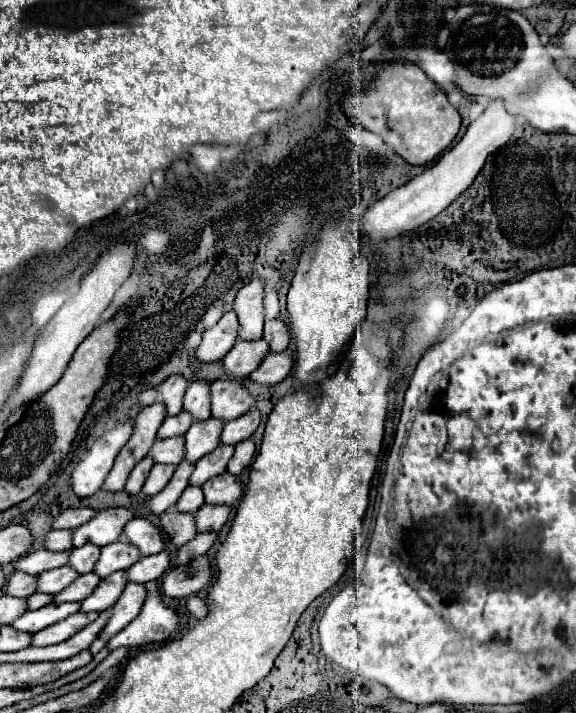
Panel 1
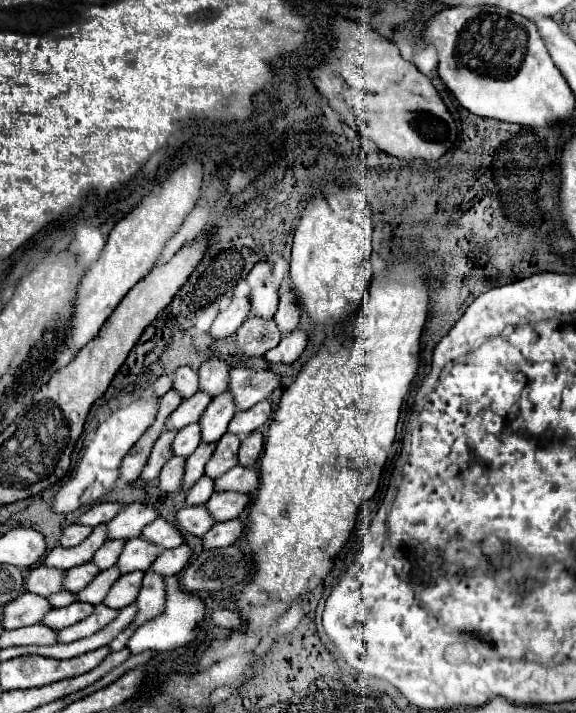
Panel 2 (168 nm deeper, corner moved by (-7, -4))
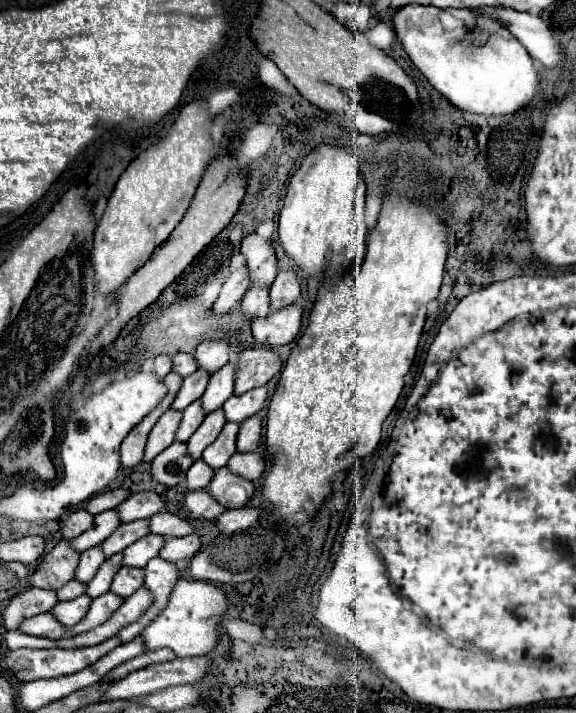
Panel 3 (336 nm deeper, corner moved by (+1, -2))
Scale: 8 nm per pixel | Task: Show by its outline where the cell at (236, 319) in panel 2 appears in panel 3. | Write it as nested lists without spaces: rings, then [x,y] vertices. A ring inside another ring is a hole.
[[[240,267],[238,271],[234,271],[226,283],[222,285],[222,291],[212,307],[214,313],[222,315],[222,313],[228,313],[246,293],[246,289],[250,287],[250,277],[248,277],[248,269],[246,267]]]

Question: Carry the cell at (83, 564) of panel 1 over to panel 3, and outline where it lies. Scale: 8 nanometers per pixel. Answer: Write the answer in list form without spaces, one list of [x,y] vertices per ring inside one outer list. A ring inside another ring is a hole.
[[[140,519],[140,521],[132,521],[132,523],[122,523],[104,543],[102,549],[106,553],[106,557],[112,557],[114,553],[122,553],[128,545],[132,545],[134,541],[146,537],[150,533],[150,521],[148,519]]]

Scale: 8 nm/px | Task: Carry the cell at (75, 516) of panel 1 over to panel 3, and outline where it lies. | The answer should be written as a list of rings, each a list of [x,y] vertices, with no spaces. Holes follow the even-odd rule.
[[[118,487],[118,489],[112,489],[112,491],[106,491],[106,493],[100,493],[96,497],[92,497],[88,503],[86,503],[86,509],[92,513],[92,515],[98,515],[102,511],[108,511],[108,509],[116,509],[126,497],[130,495],[130,491]]]

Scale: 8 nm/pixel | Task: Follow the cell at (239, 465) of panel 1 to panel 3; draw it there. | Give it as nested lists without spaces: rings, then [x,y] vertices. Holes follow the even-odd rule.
[[[258,415],[248,417],[242,425],[240,425],[240,433],[238,433],[238,451],[246,453],[246,451],[256,451],[262,439],[262,419]]]

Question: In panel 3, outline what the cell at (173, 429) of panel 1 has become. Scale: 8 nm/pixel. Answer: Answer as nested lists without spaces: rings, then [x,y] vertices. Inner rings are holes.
[[[196,369],[192,375],[188,375],[182,383],[182,389],[178,391],[174,403],[172,403],[172,409],[180,409],[184,411],[192,401],[200,399],[202,393],[206,391],[208,387],[208,381],[210,381],[210,375],[204,373],[204,369]]]

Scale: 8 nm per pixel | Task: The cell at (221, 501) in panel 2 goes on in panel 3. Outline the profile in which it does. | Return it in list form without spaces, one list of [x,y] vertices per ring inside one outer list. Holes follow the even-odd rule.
[[[220,467],[216,469],[208,491],[212,493],[212,497],[216,497],[216,501],[220,501],[226,509],[234,509],[234,507],[244,507],[252,495],[254,495],[254,483],[250,483],[244,477],[234,475],[228,467]]]

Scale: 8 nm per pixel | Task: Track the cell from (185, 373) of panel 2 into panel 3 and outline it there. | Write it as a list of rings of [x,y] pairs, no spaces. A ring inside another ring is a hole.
[[[176,353],[174,357],[172,357],[172,363],[174,363],[174,371],[176,373],[180,373],[182,377],[188,377],[190,373],[194,373],[196,371],[196,359],[194,359],[194,355],[190,355],[190,353]]]

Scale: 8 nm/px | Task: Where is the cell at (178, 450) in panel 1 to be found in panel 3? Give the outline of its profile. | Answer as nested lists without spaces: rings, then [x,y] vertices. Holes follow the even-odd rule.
[[[202,399],[192,401],[192,403],[184,409],[182,423],[180,423],[178,431],[176,431],[176,441],[188,441],[188,437],[192,437],[192,433],[200,427],[204,415],[206,415],[206,411],[202,409]]]

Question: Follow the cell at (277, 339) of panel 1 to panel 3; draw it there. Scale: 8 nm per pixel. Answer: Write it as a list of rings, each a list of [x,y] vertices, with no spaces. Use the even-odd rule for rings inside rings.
[[[280,269],[272,287],[270,287],[270,309],[282,309],[292,301],[300,299],[298,273],[292,269]]]

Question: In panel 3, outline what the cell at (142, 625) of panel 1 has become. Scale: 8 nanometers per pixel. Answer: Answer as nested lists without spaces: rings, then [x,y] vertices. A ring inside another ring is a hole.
[[[180,579],[170,595],[166,609],[144,629],[142,637],[148,649],[168,647],[176,653],[176,657],[198,657],[216,649],[220,641],[218,623],[228,609],[228,599],[222,589],[208,581]]]

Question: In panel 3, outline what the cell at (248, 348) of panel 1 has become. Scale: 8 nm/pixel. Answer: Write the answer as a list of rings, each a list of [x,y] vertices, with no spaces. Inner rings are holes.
[[[252,285],[246,295],[242,297],[242,313],[248,317],[248,319],[254,319],[254,317],[262,317],[264,313],[270,313],[270,299],[268,299],[268,287],[258,287],[258,285]]]

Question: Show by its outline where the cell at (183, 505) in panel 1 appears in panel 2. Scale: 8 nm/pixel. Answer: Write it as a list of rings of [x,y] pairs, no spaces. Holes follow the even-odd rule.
[[[204,475],[186,493],[186,505],[206,505],[206,501],[210,499],[212,493],[214,493],[214,481]]]

